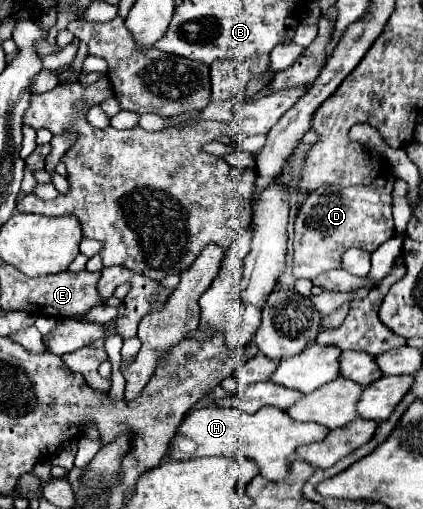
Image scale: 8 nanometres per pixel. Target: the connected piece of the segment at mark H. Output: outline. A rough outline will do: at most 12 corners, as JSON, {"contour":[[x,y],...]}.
{"contour":[[193,408],[169,458],[249,458],[285,478],[295,448],[327,436],[279,408]]}

